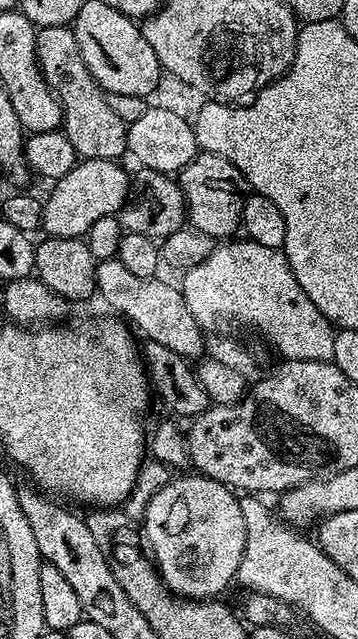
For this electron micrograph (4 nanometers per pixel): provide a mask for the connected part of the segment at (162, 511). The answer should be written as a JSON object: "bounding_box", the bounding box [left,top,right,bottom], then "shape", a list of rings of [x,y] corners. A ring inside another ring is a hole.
{"bounding_box":[142,472,246,600],"shape":[[[192,472],[189,475],[189,478],[176,478],[166,483],[149,500],[144,510],[142,538],[161,580],[171,593],[181,598],[212,600],[228,585],[233,585],[246,548],[246,534],[228,534],[228,530],[232,530],[232,526],[246,530],[246,524],[242,521],[240,498],[224,502],[224,493],[229,487],[203,474]],[[228,506],[239,506],[236,518],[220,514],[220,510],[228,510]]]}

